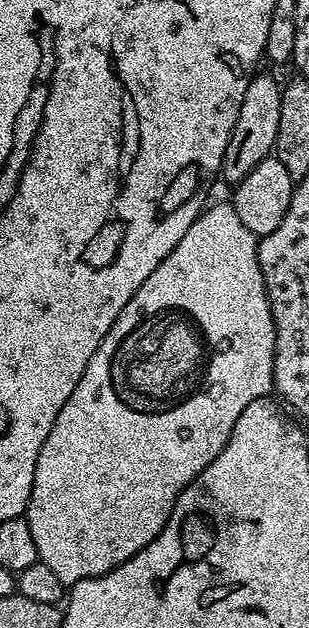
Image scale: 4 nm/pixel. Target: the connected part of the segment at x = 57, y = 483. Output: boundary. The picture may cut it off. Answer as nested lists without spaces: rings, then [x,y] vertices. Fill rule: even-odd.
[[[219,202],[210,206],[200,213],[189,232],[181,236],[177,248],[157,264],[149,280],[135,293],[136,303],[152,302],[159,310],[182,312],[206,327],[215,351],[206,393],[160,418],[143,418],[140,414],[131,414],[131,410],[123,410],[123,405],[115,402],[107,382],[106,363],[124,329],[117,324],[109,328],[105,340],[101,340],[97,352],[93,352],[93,360],[89,360],[81,380],[77,380],[73,396],[65,400],[65,408],[57,412],[57,420],[37,456],[25,517],[29,532],[33,532],[33,544],[37,544],[39,561],[49,564],[65,588],[117,568],[149,545],[161,528],[165,528],[179,493],[217,457],[221,448],[225,448],[241,412],[245,412],[253,400],[272,393],[275,321],[261,276],[257,235],[241,224],[234,205]]]

